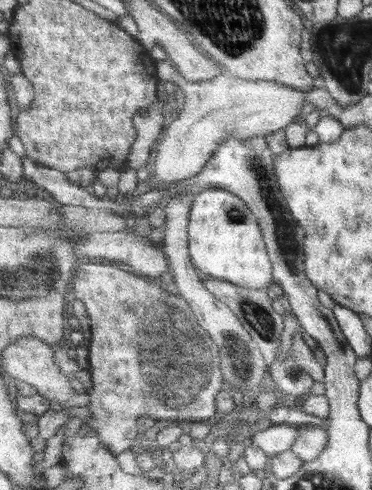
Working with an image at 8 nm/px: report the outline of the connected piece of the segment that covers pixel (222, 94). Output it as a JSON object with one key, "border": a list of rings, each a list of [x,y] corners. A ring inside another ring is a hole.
{"border":[[[222,74],[218,78],[200,82],[190,82],[182,76],[177,76],[175,82],[185,92],[186,101],[178,117],[168,124],[164,135],[155,144],[157,153],[154,159],[154,177],[159,186],[165,188],[169,188],[176,181],[183,181],[200,174],[220,145],[232,135],[239,139],[247,139],[287,128],[298,116],[301,116],[300,112],[308,101],[304,91],[280,84],[278,81],[250,81]]]}

